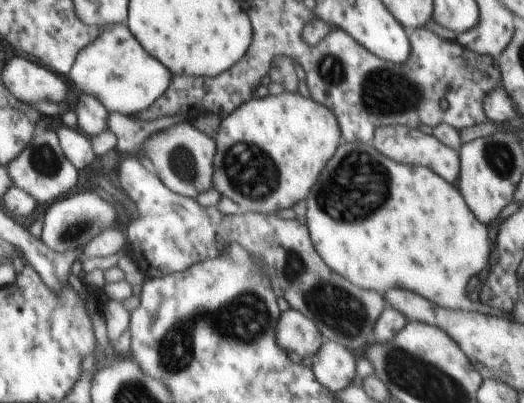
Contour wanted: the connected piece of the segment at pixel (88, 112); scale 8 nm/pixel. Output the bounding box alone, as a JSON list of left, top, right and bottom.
[74,93,110,137]

